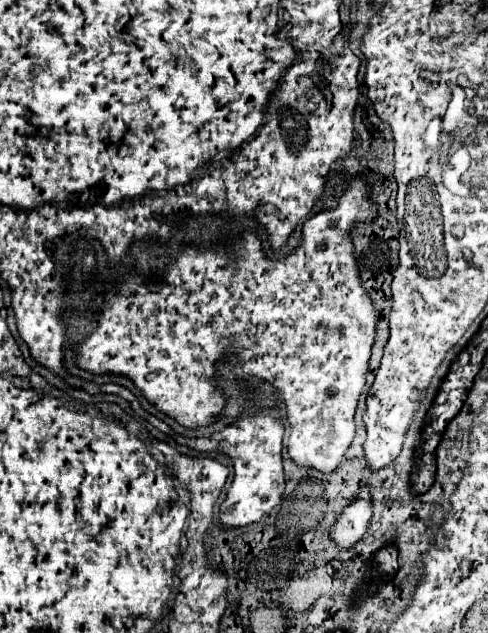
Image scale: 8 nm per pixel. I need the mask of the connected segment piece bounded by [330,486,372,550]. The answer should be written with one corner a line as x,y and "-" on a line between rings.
360,488
350,504
342,510
330,530
330,538
340,550
350,550
366,534
372,518
372,494
368,488

